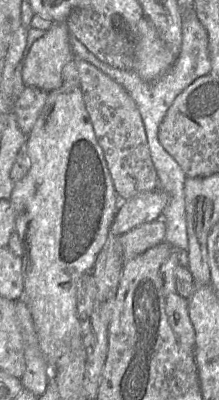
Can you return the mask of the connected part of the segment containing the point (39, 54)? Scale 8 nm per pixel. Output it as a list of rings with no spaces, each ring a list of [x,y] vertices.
[[[66,21],[54,22],[45,35],[35,41],[22,70],[26,86],[50,92],[63,86],[63,67],[74,60]]]

